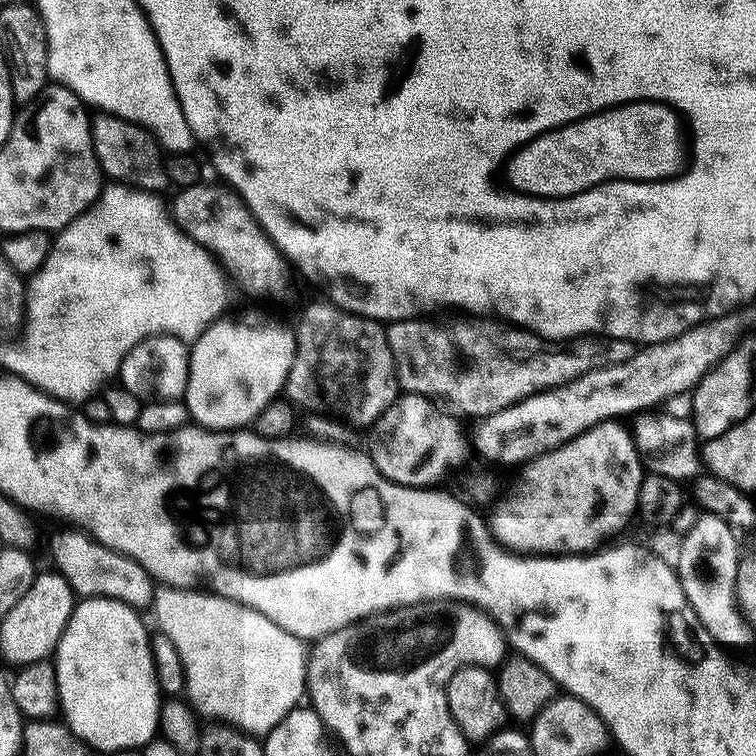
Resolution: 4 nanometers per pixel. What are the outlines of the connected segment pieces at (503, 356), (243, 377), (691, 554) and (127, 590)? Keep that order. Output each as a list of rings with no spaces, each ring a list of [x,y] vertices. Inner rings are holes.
[[[432,318],[398,320],[387,325],[390,350],[396,359],[398,384],[405,393],[449,400],[470,416],[483,418],[511,404],[522,402],[539,392],[562,386],[595,368],[618,366],[632,357],[638,348],[630,340],[587,335],[574,340],[545,340],[519,326],[496,318],[460,318],[439,324]]]
[[[221,318],[215,324],[208,325],[204,333],[197,338],[190,348],[188,357],[188,389],[182,397],[186,405],[189,417],[201,428],[214,428],[217,430],[240,430],[245,426],[251,425],[261,410],[266,407],[271,400],[277,399],[284,392],[284,383],[290,374],[290,366],[294,362],[296,353],[296,334],[291,327],[287,328],[284,324],[279,324],[276,320],[260,320],[255,324],[252,320],[228,320]]]
[[[710,512],[697,515],[694,526],[682,536],[680,553],[674,559],[680,585],[698,618],[706,626],[716,643],[748,644],[752,640],[753,631],[747,628],[736,608],[734,594],[734,574],[738,570],[742,551],[736,545],[737,533],[724,518]],[[752,633],[752,634],[751,634]]]
[[[83,530],[68,531],[72,532],[60,532],[53,538],[52,556],[56,562],[55,571],[66,578],[77,597],[105,596],[129,604],[137,610],[151,609],[157,585],[146,569],[138,566],[138,562],[134,562],[129,556],[99,544]]]

